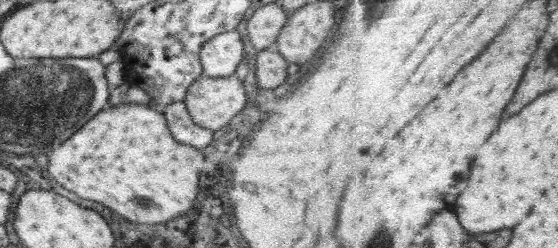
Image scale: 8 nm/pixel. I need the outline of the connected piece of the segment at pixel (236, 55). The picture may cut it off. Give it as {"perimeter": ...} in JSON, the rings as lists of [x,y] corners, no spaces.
{"perimeter":[[[236,29],[212,37],[200,51],[203,74],[214,78],[233,75],[243,59],[244,51],[240,33]]]}

